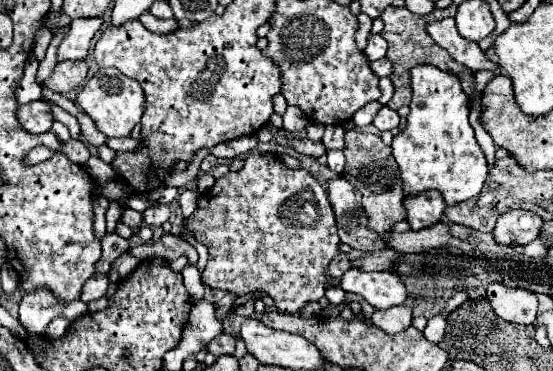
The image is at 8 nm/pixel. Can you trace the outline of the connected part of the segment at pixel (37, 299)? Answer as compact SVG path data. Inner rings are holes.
M30 292L22 298L18 320L24 326L26 332L42 336L50 324L52 318L64 316L70 322L80 318L84 312L88 312L88 306L82 300L74 300L72 304L60 304L54 296L48 296L48 292Z

